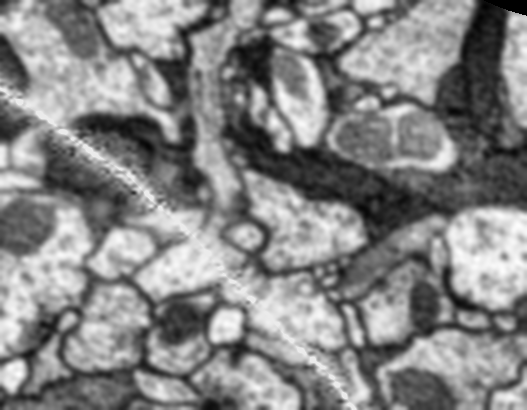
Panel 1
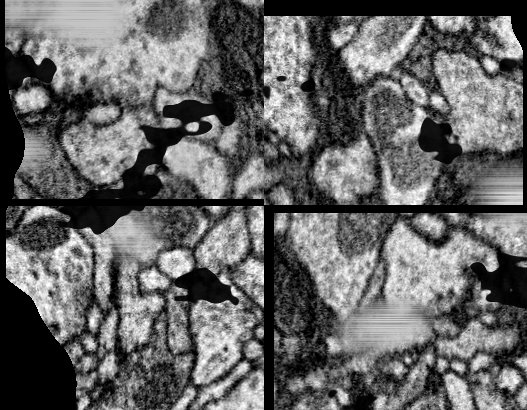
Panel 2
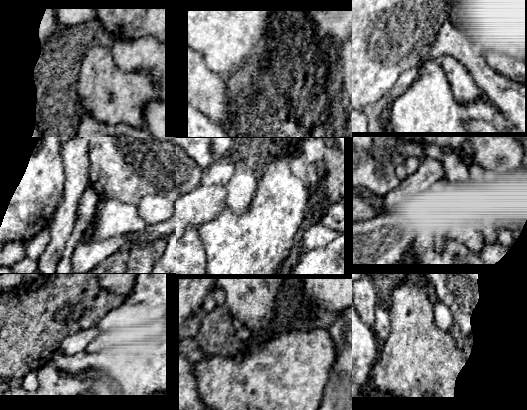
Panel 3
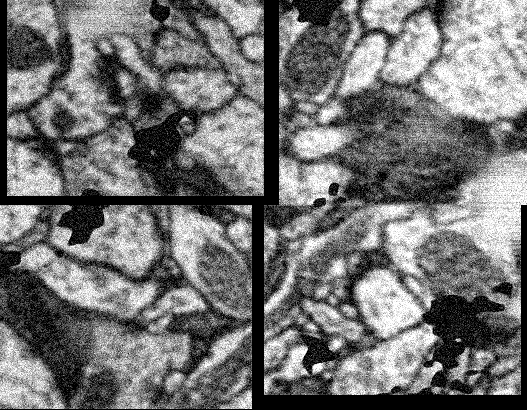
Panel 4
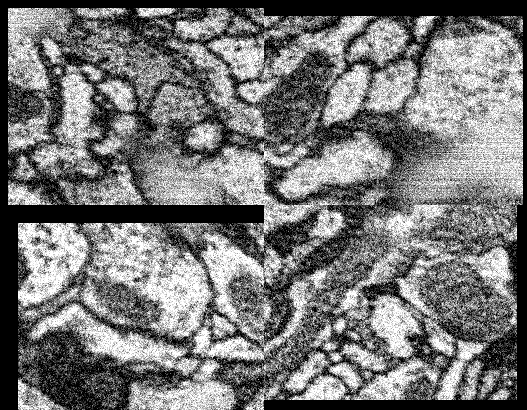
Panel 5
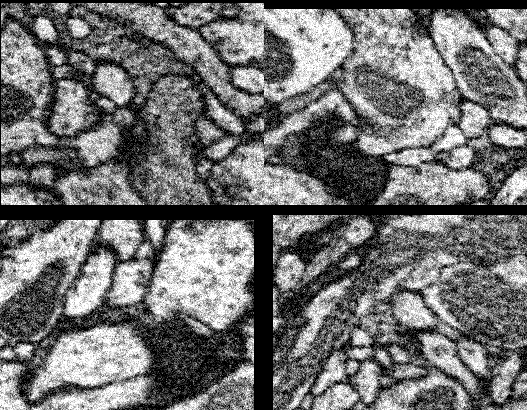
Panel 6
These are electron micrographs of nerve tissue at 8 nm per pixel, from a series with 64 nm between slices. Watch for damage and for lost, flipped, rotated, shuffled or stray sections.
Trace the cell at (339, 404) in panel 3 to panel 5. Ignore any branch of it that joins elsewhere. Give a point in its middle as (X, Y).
(129, 347)

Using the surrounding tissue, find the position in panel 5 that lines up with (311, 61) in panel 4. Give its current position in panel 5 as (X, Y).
(288, 104)

